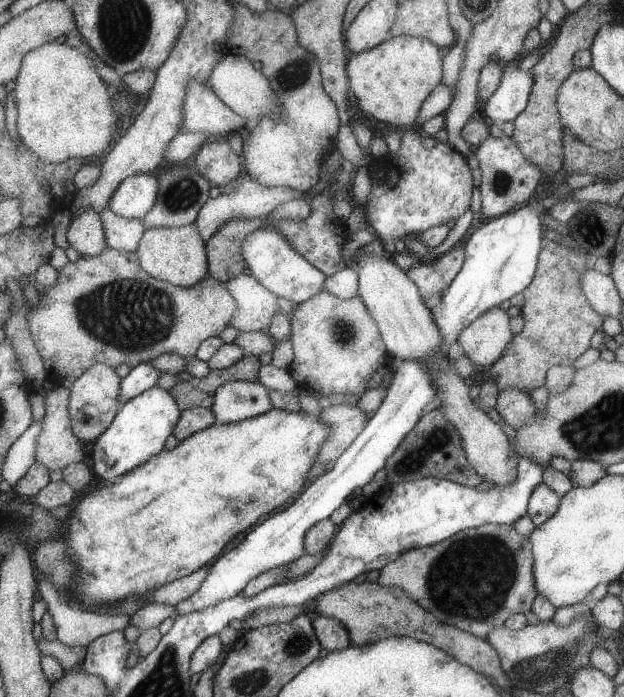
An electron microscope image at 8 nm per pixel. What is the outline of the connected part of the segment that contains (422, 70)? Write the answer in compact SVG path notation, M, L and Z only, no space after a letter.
M399 35L371 50L353 55L348 64L352 92L365 114L394 127L406 129L417 122L428 96L442 80L442 56L428 38Z

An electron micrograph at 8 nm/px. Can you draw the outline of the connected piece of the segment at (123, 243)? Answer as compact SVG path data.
M109 208L102 211L99 216L107 247L126 253L137 251L146 230L143 228L142 220L117 216Z

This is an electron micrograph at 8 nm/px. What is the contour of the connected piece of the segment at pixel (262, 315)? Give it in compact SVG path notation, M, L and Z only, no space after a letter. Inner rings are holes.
M249 275L236 276L235 279L228 280L224 286L238 305L238 311L229 325L238 331L266 331L275 313L280 310L278 297Z

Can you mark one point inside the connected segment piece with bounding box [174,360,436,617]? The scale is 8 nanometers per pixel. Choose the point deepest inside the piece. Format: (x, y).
(278, 541)

